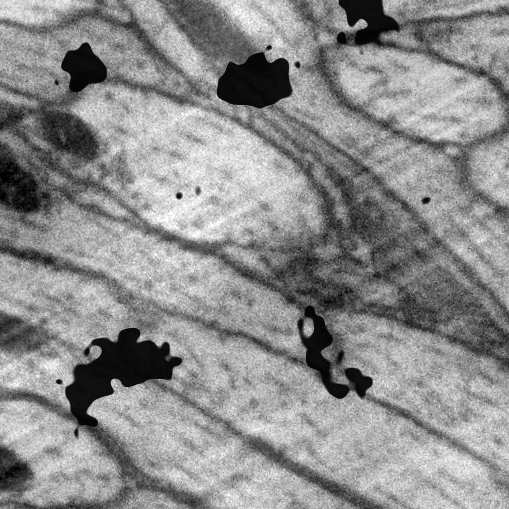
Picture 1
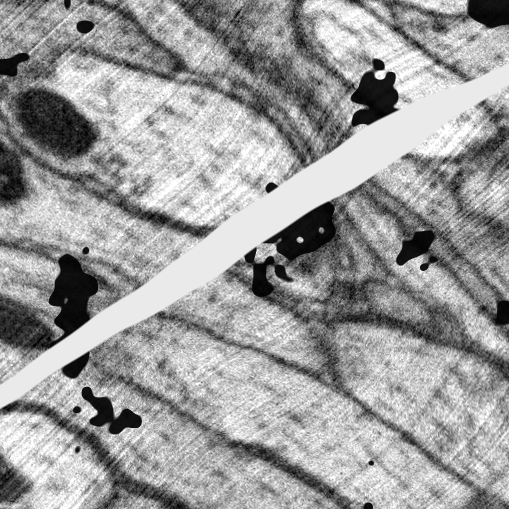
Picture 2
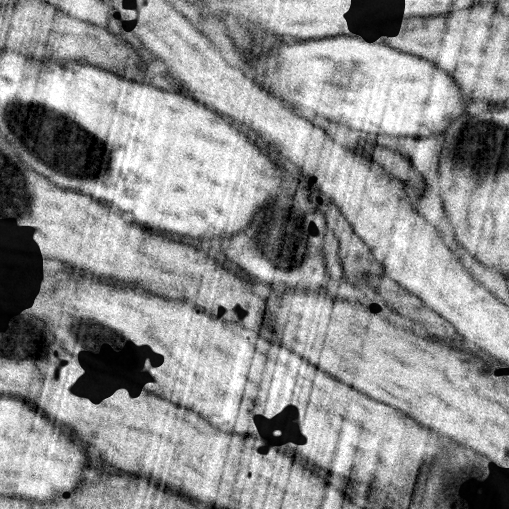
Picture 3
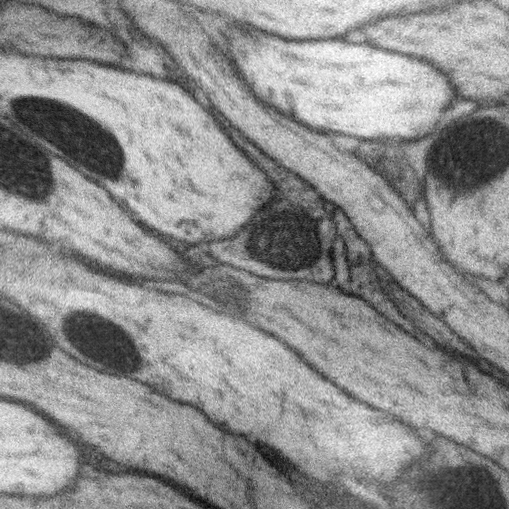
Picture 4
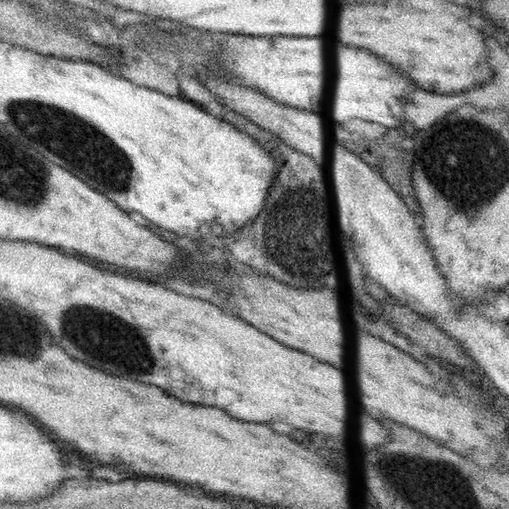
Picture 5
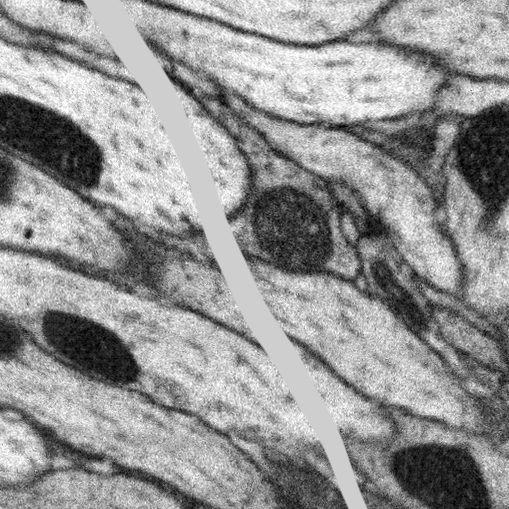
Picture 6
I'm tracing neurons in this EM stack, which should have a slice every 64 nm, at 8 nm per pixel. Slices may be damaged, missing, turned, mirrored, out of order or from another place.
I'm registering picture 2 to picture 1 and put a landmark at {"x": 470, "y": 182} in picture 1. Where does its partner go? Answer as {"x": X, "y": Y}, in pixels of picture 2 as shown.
{"x": 478, "y": 198}

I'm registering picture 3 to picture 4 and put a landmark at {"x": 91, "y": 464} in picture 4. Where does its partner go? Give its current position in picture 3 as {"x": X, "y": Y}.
{"x": 83, "y": 464}

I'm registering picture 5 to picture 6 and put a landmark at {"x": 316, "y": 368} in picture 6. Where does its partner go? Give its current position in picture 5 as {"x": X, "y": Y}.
{"x": 326, "y": 371}

